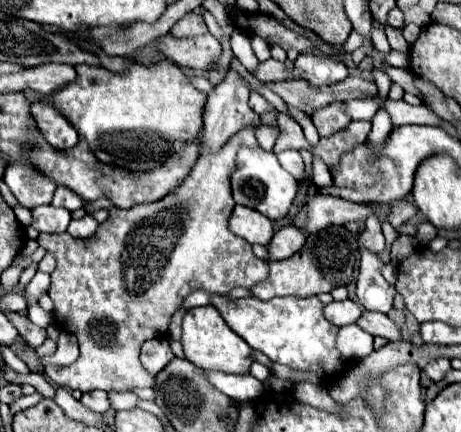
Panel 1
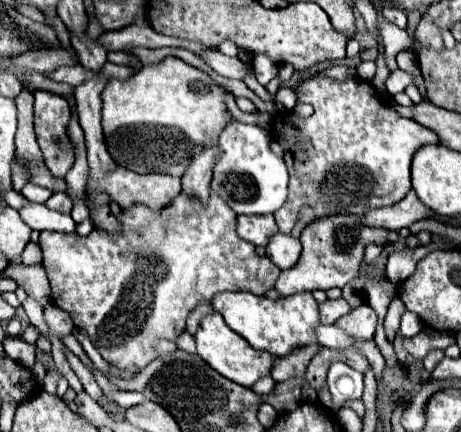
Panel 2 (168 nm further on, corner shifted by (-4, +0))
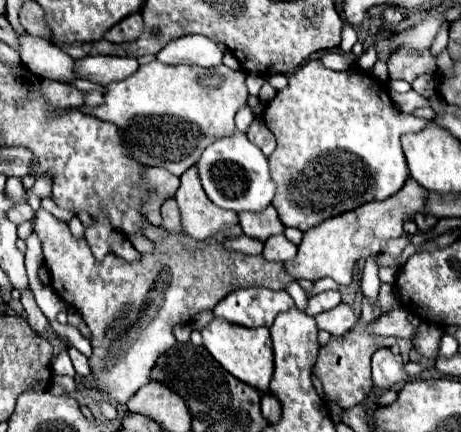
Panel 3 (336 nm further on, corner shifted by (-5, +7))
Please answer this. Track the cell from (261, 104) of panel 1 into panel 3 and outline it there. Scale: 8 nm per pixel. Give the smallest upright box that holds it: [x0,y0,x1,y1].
[235,104,253,132]

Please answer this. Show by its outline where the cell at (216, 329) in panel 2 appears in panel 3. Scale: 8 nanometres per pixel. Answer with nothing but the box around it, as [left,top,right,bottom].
[201,318,273,390]

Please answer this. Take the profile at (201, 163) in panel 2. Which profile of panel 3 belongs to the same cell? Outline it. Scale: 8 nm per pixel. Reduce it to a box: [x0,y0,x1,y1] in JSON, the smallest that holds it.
[175,166,239,240]

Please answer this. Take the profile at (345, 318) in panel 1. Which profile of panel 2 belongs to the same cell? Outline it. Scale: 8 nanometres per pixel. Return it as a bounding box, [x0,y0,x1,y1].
[318,299,350,325]

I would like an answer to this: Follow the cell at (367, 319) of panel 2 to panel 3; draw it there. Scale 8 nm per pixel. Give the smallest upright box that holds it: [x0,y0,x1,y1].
[315,304,357,336]

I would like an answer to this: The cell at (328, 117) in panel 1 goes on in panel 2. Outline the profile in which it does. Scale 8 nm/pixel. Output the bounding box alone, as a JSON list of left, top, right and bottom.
[270,73,438,233]

